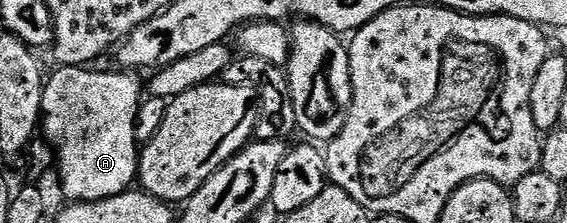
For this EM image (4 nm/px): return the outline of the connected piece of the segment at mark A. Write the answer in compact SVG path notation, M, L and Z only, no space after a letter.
M58 67L55 73L49 74L46 82L46 90L42 96L42 120L41 128L46 129L45 140L52 146L56 154L56 168L58 167L58 177L62 180L62 193L70 203L81 203L84 201L103 201L109 197L115 197L121 193L127 192L130 185L139 180L140 177L140 142L136 133L138 123L138 109L144 100L144 85L138 82L139 74L134 71L117 71L118 73L93 73L90 67Z

